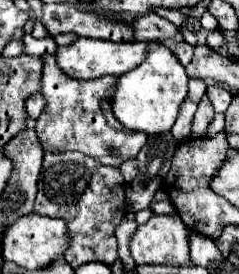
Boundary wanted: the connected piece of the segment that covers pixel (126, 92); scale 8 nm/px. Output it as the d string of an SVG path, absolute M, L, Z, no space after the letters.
M148 43L148 53L144 63L118 77L118 85L110 103L112 103L114 117L126 129L144 131L152 135L152 133L164 133L172 129L178 117L180 103L184 101L186 95L188 95L188 77L184 65L164 45Z

